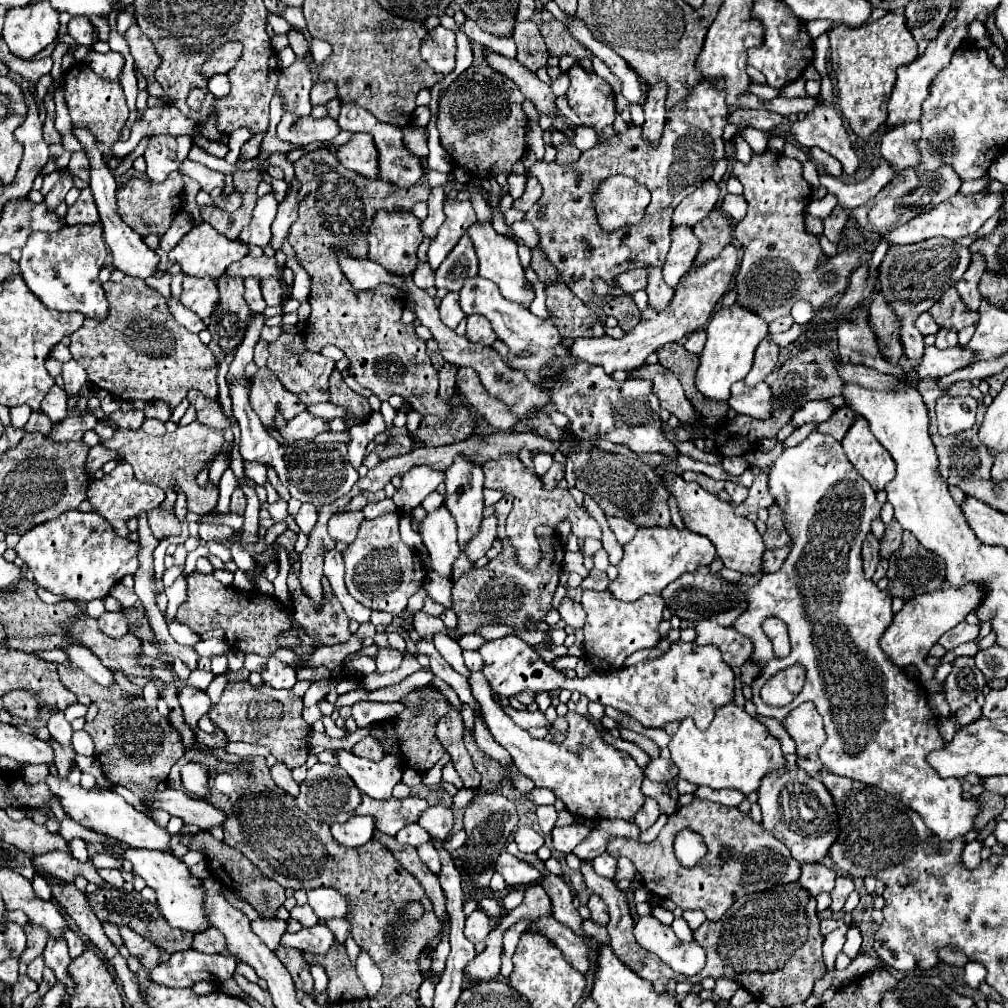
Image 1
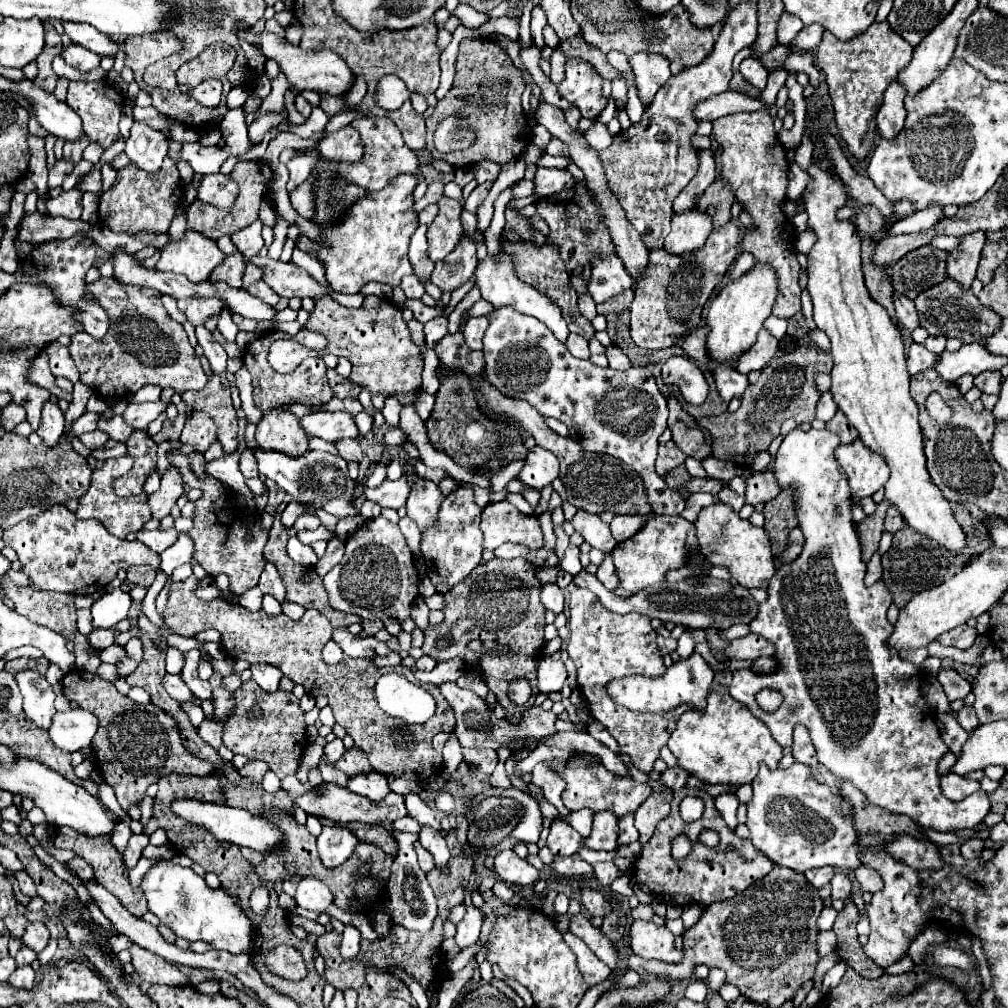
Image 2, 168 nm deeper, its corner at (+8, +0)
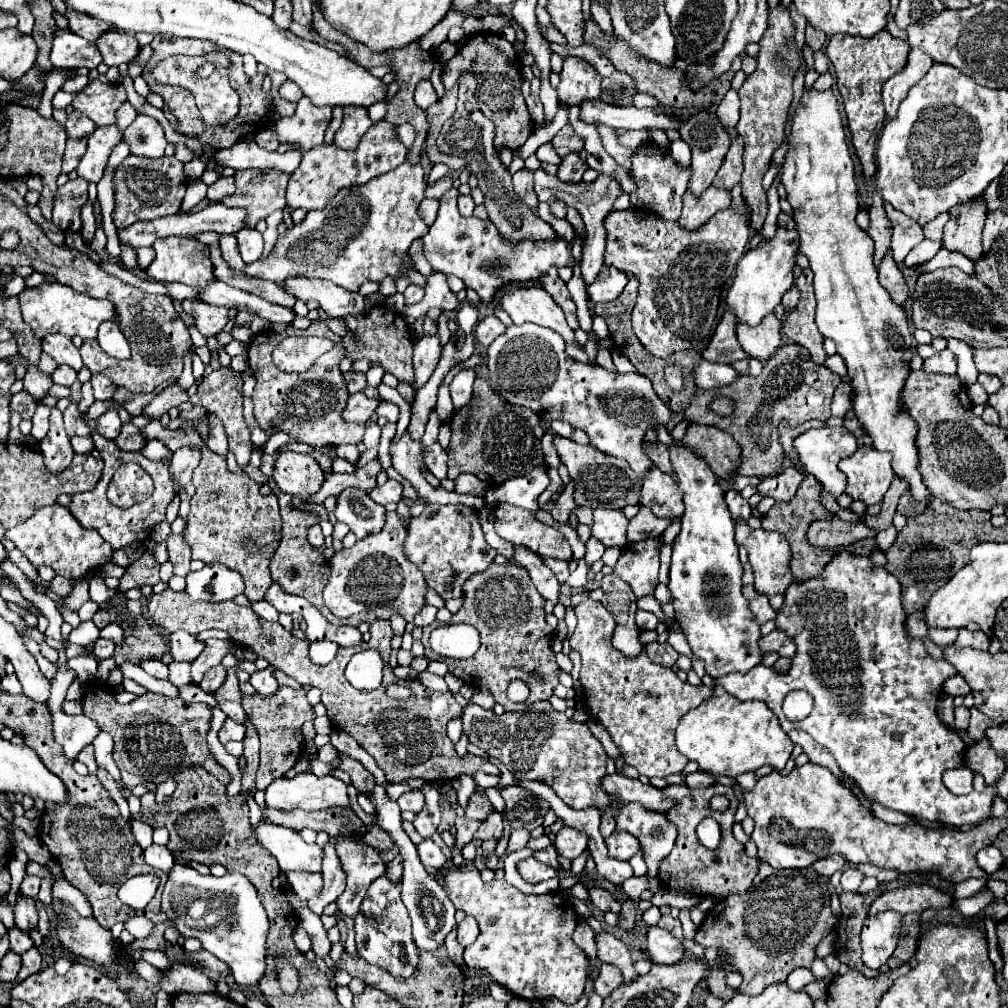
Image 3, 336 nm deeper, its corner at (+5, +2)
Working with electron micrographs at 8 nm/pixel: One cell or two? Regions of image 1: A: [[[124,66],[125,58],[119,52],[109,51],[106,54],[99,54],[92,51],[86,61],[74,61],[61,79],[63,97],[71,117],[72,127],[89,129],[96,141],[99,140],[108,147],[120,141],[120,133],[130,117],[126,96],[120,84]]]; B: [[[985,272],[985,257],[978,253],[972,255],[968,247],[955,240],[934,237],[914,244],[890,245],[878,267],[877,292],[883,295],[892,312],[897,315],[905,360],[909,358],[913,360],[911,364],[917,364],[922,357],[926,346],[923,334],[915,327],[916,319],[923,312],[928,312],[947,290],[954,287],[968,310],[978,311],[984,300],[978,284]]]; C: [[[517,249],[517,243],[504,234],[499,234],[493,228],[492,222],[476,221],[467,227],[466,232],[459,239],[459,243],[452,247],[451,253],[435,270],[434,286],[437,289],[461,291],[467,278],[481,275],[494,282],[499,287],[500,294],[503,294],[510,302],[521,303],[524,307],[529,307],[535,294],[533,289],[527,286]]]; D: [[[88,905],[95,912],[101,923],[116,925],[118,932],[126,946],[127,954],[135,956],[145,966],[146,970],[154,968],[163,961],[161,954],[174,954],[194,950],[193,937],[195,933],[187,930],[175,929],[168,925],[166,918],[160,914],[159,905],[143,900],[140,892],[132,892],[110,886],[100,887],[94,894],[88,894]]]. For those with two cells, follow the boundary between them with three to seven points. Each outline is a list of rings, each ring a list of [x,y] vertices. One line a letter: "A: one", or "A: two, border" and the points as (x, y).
A: two, border (86, 60), (86, 63), (100, 77), (119, 81)
B: two, border (972, 255), (969, 265), (954, 286)
C: two, border (465, 233), (468, 235), (475, 252), (478, 274)
D: two, border (116, 925), (124, 924), (130, 926), (162, 951)

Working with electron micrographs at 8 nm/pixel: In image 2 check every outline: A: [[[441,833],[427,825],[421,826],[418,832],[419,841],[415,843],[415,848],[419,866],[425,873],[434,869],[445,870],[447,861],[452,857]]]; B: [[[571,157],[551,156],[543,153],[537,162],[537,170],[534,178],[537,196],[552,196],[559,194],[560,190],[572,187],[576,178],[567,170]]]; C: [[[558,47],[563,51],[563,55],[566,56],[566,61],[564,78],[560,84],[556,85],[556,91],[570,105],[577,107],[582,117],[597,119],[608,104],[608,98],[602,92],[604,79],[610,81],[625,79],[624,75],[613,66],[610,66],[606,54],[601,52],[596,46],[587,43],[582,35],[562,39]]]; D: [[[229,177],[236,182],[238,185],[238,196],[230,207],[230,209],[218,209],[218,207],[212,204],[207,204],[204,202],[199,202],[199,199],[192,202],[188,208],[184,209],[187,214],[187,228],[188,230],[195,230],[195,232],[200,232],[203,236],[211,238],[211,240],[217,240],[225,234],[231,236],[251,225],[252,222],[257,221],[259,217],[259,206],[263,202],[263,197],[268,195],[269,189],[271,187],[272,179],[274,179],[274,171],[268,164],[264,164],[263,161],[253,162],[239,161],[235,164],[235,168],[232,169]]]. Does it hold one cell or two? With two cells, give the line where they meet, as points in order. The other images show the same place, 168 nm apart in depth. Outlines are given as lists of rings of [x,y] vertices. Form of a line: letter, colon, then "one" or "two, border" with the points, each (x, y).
A: two, border (418, 841), (431, 854), (436, 868)
B: two, border (538, 167), (543, 165), (566, 169)
C: two, border (566, 57), (579, 57), (587, 61), (604, 78)
D: one

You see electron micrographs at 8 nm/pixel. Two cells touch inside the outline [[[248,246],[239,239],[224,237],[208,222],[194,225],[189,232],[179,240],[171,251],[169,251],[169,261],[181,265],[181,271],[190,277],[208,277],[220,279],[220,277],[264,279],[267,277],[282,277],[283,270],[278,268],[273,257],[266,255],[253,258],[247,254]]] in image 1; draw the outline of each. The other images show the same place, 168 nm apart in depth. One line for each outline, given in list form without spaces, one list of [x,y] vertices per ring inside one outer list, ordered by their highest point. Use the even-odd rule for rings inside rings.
[[[208,222],[194,225],[189,232],[179,240],[171,251],[169,251],[169,261],[181,265],[181,271],[190,277],[208,277],[220,279],[225,269],[233,262],[244,258],[248,252],[248,246],[239,239],[224,237],[211,226]]]
[[[246,255],[237,262],[233,262],[225,269],[222,277],[241,278],[244,281],[247,278],[264,279],[267,277],[282,277],[283,270],[278,268],[273,257],[266,255],[259,258],[253,258]]]

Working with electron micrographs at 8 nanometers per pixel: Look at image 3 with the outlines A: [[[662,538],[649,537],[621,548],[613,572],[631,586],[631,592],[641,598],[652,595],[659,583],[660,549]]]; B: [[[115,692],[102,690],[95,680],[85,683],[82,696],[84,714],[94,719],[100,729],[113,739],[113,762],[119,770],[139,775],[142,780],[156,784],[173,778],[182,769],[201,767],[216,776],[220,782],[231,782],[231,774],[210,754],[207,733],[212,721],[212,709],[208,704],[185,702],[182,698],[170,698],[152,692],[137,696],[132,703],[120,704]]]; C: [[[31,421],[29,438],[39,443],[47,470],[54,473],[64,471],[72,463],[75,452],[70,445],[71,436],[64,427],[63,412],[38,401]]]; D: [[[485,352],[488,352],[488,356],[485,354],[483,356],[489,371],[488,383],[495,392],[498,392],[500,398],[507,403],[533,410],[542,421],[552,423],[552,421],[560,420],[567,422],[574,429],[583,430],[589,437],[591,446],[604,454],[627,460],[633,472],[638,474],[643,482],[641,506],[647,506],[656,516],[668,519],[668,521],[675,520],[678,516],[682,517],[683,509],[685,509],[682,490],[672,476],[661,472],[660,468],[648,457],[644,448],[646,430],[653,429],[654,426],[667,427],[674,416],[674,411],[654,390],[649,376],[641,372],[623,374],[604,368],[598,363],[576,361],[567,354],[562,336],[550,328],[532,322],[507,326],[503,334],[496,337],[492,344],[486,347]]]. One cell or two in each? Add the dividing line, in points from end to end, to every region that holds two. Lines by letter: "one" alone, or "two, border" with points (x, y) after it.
A: one
B: one
C: two, border (51, 408), (48, 417), (48, 429), (43, 438), (38, 442)
D: one

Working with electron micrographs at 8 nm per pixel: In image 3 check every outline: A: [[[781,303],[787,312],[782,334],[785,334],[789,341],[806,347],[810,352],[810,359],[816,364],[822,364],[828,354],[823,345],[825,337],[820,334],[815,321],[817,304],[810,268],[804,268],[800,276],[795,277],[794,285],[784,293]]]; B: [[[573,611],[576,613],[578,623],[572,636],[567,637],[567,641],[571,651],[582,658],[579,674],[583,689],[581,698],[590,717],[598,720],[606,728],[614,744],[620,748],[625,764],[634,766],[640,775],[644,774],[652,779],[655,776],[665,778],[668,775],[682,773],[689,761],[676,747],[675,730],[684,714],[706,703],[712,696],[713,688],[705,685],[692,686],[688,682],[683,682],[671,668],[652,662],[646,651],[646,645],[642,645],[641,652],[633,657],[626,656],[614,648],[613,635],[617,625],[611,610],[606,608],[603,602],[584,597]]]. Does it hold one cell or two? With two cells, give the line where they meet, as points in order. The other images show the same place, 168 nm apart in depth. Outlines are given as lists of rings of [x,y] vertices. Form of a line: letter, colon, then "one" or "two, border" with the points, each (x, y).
A: two, border (794, 286), (798, 288), (800, 294), (795, 306), (787, 313)
B: one

